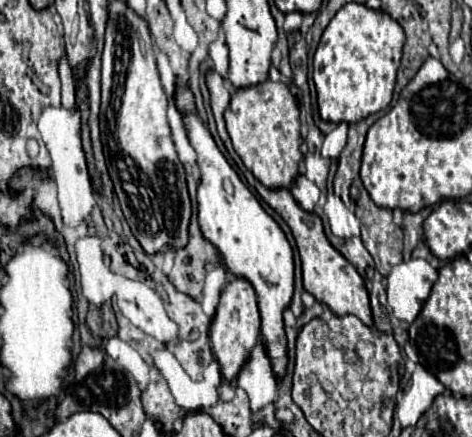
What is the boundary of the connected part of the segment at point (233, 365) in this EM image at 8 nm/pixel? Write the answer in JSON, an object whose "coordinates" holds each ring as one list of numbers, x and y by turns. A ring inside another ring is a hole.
{"coordinates":[[233,276,231,282,221,292,221,300,219,300,217,312,215,312,215,316,211,320,211,328,209,328,211,348,213,348,215,358,221,364,221,372,227,382,237,376,237,372,243,366,243,362,247,360,249,352,257,344,259,326,261,326,261,316,259,316,259,306,257,306,253,286,245,278]]}

